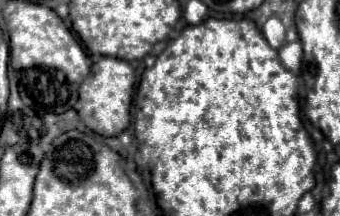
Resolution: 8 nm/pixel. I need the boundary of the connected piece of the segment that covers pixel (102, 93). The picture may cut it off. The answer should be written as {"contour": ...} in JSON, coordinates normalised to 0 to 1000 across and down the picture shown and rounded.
{"contour":[[[300,264],[271,301],[265,347],[235,394],[235,449],[224,477],[224,514],[241,569],[300,625],[300,634],[341,634],[359,616],[382,569],[382,477],[394,431],[394,319],[382,292],[341,273],[341,264]]]}

